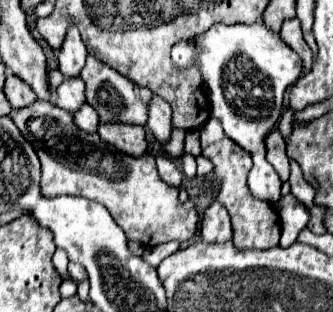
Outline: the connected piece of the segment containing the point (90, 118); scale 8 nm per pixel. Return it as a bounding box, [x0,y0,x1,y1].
[74,104,100,132]

